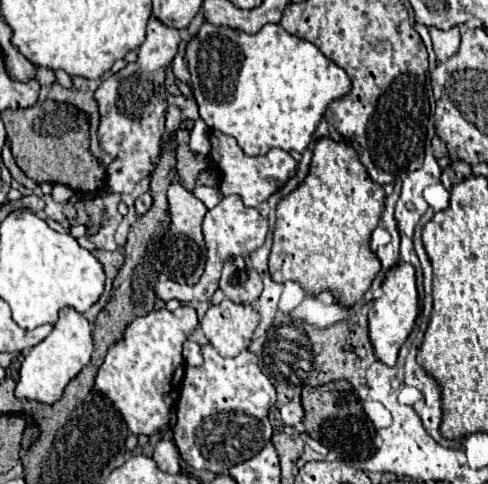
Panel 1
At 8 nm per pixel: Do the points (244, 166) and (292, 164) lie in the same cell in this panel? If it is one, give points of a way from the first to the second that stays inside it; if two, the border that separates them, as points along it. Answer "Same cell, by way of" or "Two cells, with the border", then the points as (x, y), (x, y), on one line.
Same cell, by way of (250, 163), (277, 173)

